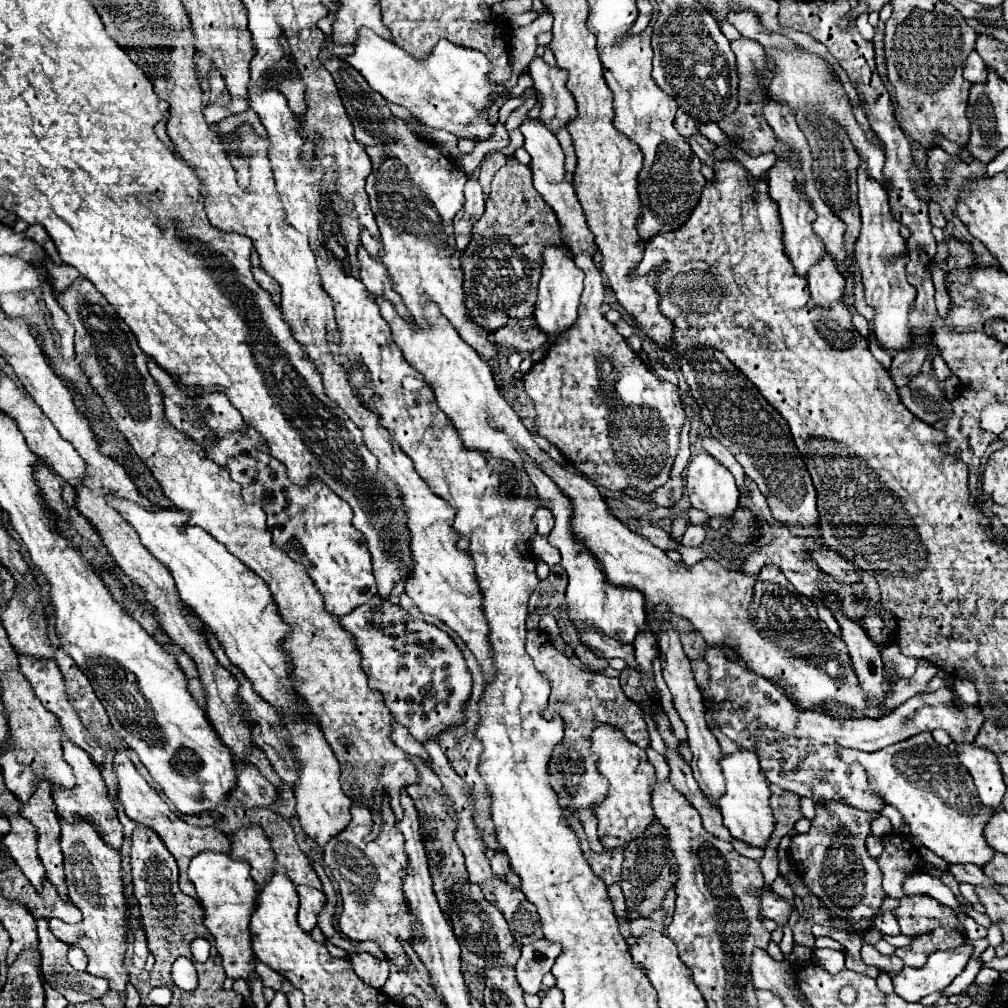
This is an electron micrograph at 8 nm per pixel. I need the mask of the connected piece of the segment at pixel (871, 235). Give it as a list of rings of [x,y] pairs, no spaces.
[[[859,165],[859,207],[861,207],[861,233],[855,243],[855,269],[861,271],[863,285],[865,285],[865,301],[867,305],[875,311],[873,317],[873,333],[881,347],[885,349],[895,349],[895,351],[907,351],[915,345],[923,347],[927,357],[933,359],[937,355],[937,347],[929,339],[929,335],[921,331],[913,331],[909,327],[909,313],[913,311],[911,303],[915,301],[915,289],[913,285],[907,283],[905,277],[905,263],[907,263],[907,253],[905,253],[905,239],[899,235],[897,221],[891,215],[889,209],[889,197],[877,185],[877,181],[869,181],[865,177],[865,169]]]

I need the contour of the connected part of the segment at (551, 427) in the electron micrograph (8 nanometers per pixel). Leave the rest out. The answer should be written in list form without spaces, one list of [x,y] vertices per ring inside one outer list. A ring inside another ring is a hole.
[[[589,253],[573,255],[575,265],[585,273],[585,291],[579,305],[579,319],[573,329],[567,329],[557,337],[549,353],[531,367],[525,375],[525,393],[535,405],[535,429],[541,437],[551,441],[577,471],[609,491],[621,491],[635,487],[641,493],[651,493],[661,487],[671,473],[677,449],[679,433],[685,421],[677,387],[657,379],[657,375],[639,359],[639,355],[627,345],[627,341],[615,331],[601,311],[605,289],[599,269],[593,265]]]

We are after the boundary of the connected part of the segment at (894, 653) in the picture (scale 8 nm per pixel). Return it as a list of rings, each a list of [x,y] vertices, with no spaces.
[[[891,644],[881,651],[884,664],[889,668],[890,675],[910,678],[916,671],[918,659],[904,656],[897,644]]]

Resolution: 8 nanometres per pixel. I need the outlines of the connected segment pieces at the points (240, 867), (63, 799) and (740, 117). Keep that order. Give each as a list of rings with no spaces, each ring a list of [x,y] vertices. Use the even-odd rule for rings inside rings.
[[[201,851],[191,859],[189,879],[197,889],[197,899],[205,911],[203,923],[217,941],[217,951],[223,957],[225,975],[231,979],[249,979],[253,965],[253,949],[249,937],[249,913],[253,913],[253,897],[257,897],[257,883],[249,873],[249,863],[235,861],[227,853]]]
[[[63,741],[63,757],[71,765],[77,785],[73,789],[61,789],[61,785],[53,785],[53,801],[57,805],[57,813],[65,819],[73,819],[73,815],[89,819],[91,823],[95,823],[95,829],[105,839],[105,843],[113,849],[119,849],[123,843],[123,827],[117,819],[113,803],[107,799],[107,787],[99,775],[99,767],[89,759],[89,755],[81,747],[73,745],[71,741]]]
[[[740,38],[730,41],[730,47],[733,49],[735,57],[737,57],[737,73],[739,73],[739,107],[733,115],[725,117],[719,127],[721,131],[733,139],[745,153],[749,155],[763,155],[763,153],[773,153],[773,145],[777,143],[777,137],[773,133],[773,129],[769,127],[765,115],[763,115],[763,107],[767,103],[765,99],[765,93],[763,93],[763,85],[761,79],[763,75],[763,69],[767,69],[767,63],[765,63],[765,49],[763,45],[754,40],[747,38]]]

